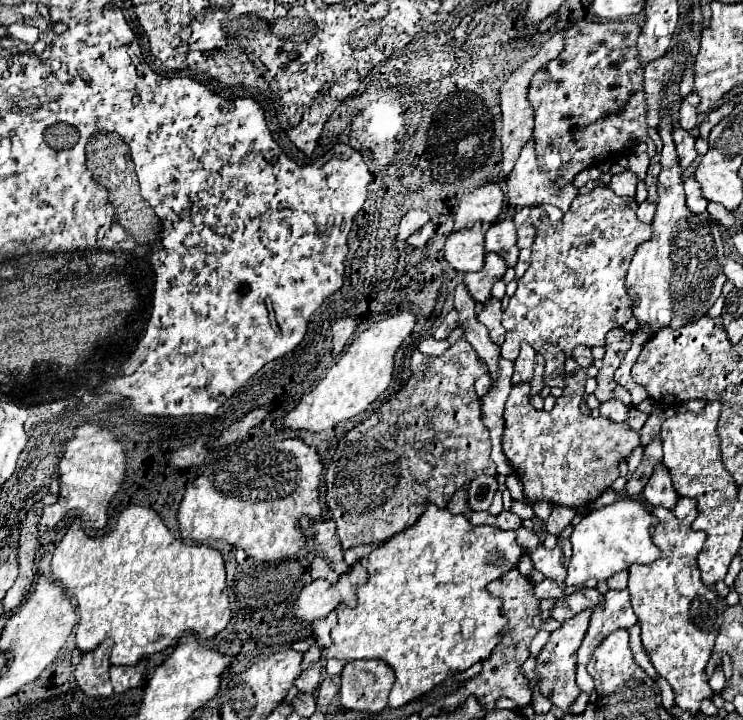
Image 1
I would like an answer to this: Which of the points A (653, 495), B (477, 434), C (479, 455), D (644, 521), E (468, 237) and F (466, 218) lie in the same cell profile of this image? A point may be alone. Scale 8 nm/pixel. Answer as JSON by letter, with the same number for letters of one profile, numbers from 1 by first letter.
{"A":1,"B":2,"C":2,"D":3,"E":4,"F":5}

